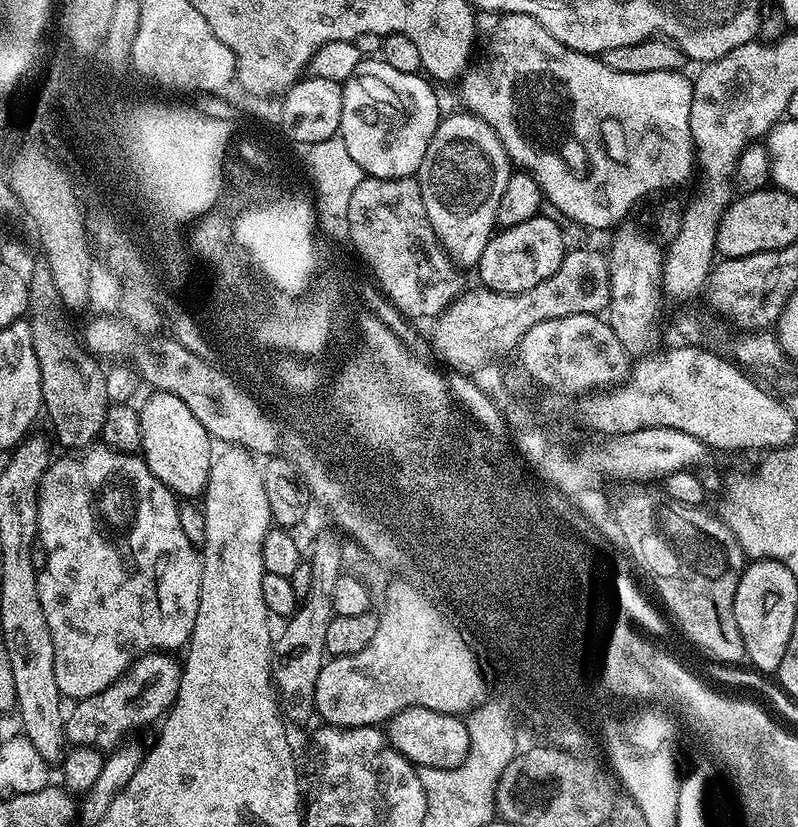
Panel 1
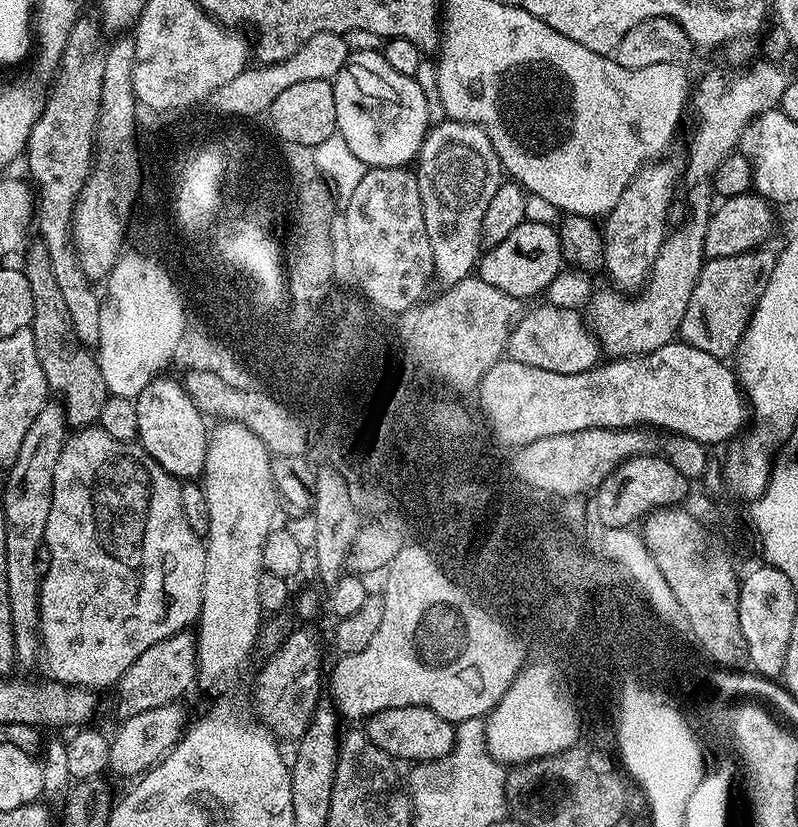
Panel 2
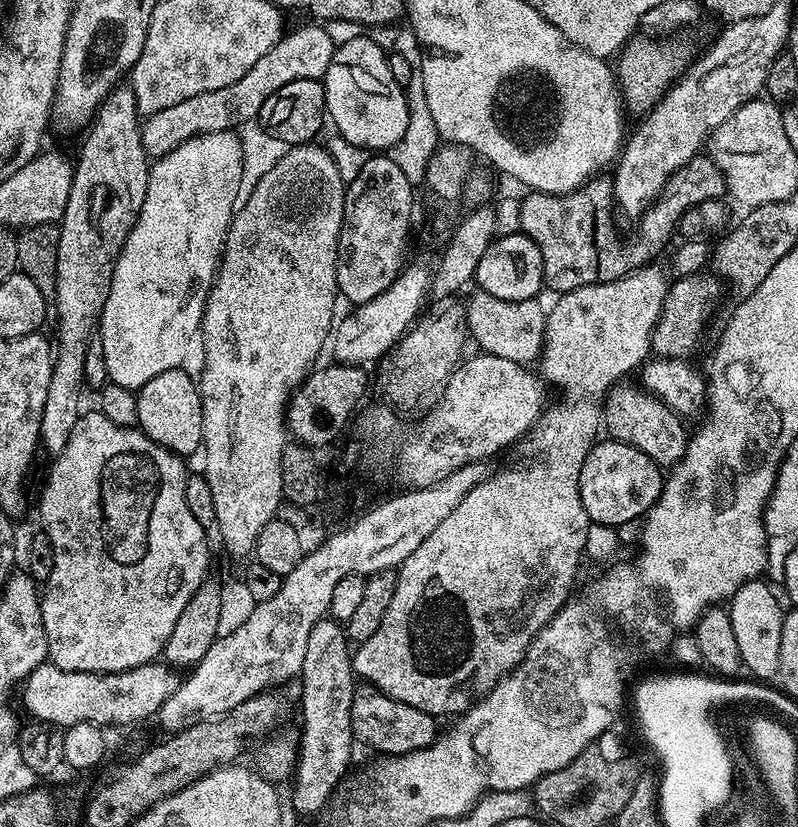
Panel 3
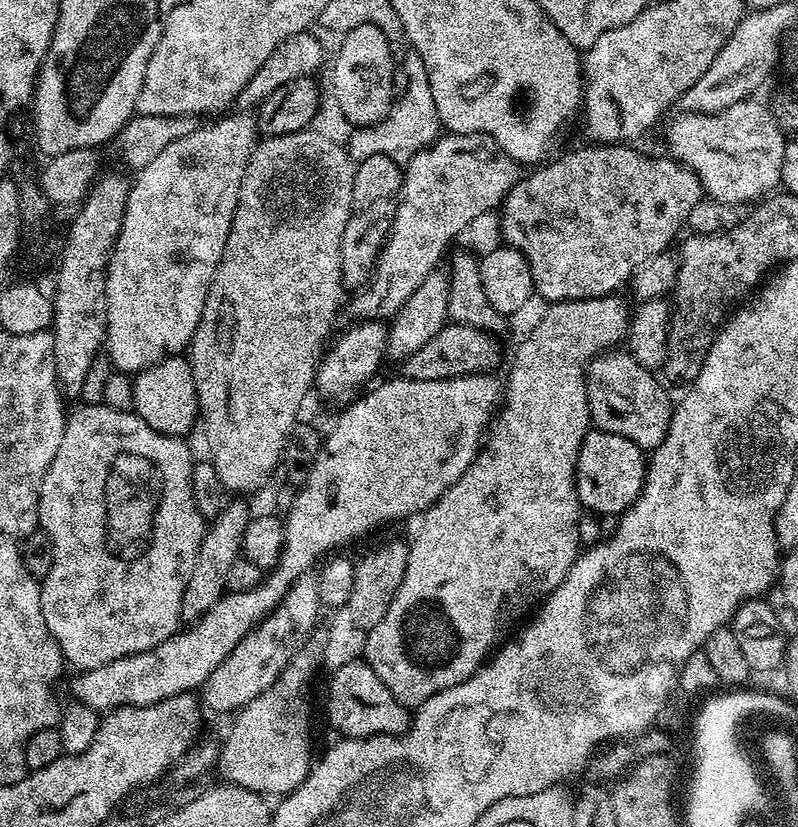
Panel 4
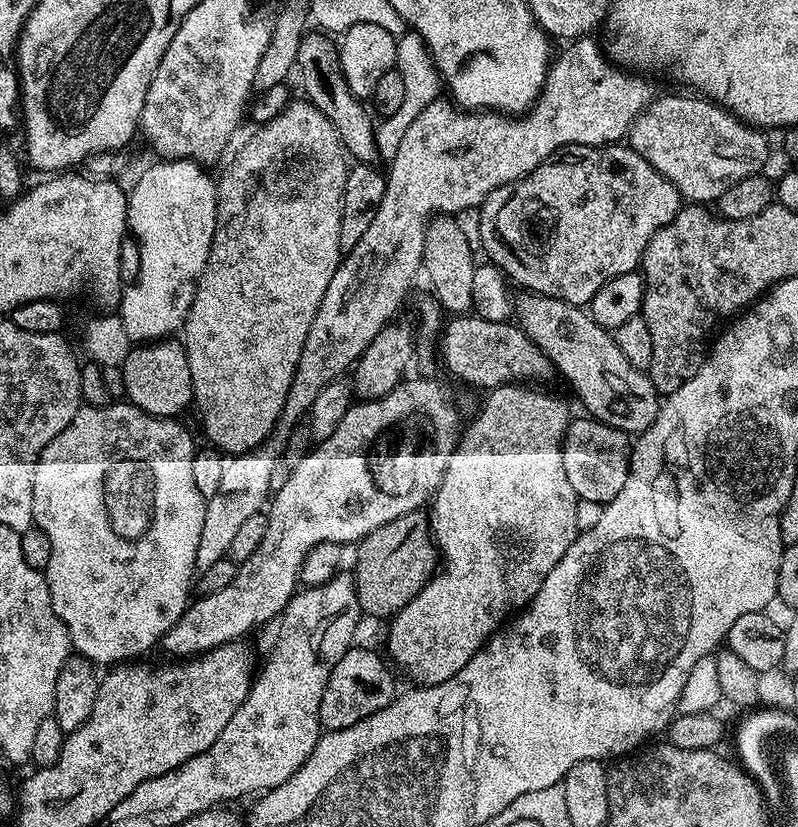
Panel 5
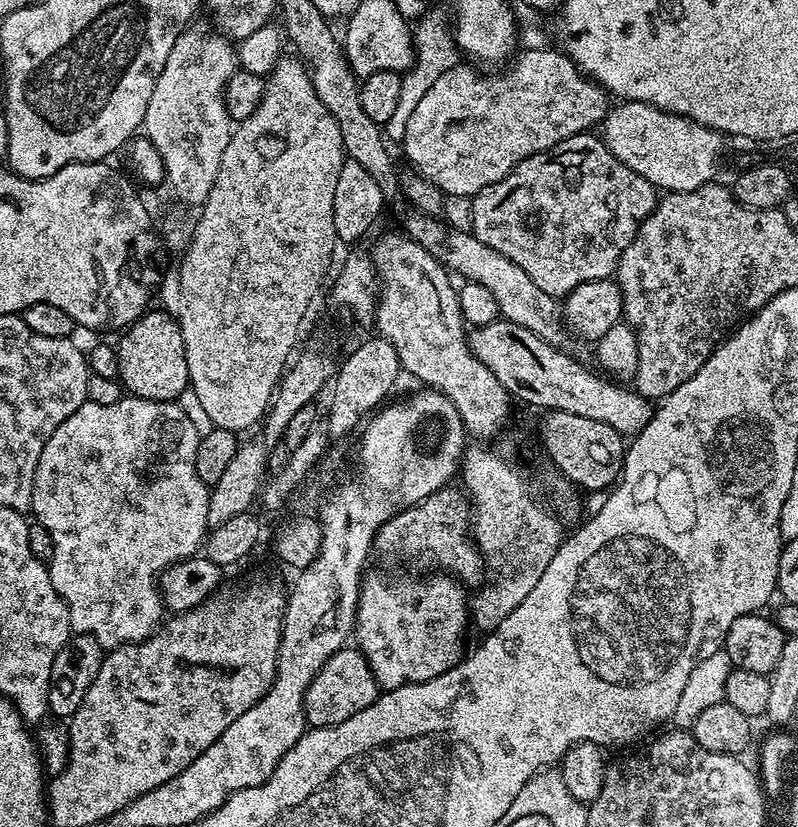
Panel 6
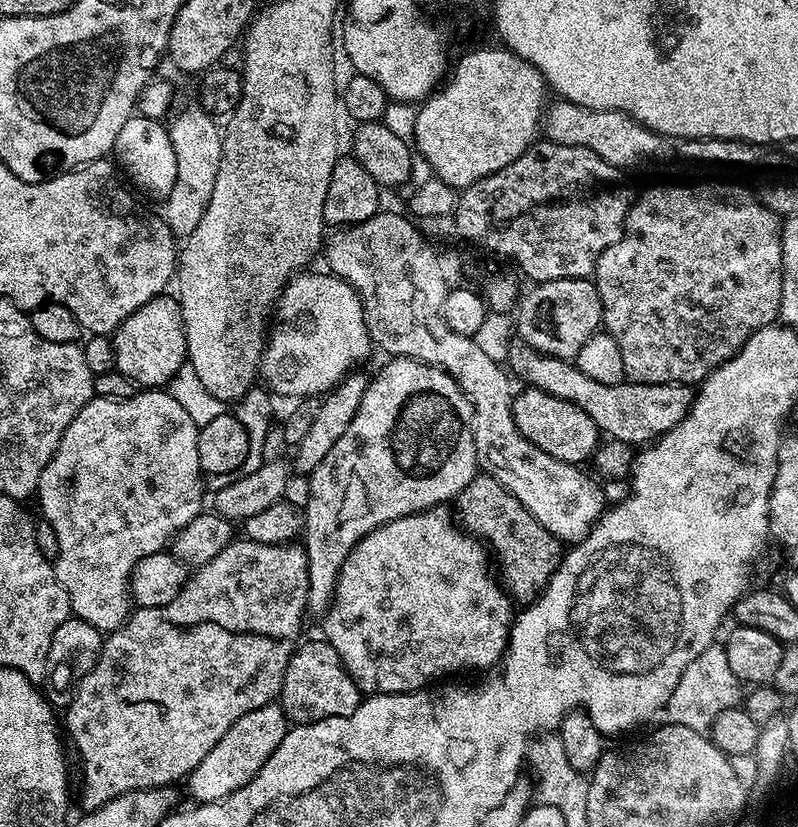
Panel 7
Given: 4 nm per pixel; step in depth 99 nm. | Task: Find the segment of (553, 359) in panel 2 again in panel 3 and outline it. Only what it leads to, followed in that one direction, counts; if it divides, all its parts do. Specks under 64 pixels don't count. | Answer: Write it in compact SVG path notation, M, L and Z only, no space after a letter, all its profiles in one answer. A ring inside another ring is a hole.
M479 290L473 293L466 300L466 328L471 339L472 336L476 339L476 344L480 347L477 349L490 356L510 358L510 362L535 365L544 351L545 305L540 305L539 299L510 302Z

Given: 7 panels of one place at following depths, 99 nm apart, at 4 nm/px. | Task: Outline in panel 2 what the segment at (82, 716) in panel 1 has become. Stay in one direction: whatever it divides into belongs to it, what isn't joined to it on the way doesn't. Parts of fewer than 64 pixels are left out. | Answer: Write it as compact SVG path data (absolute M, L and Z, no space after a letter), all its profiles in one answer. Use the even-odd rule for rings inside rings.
M185 630L150 646L121 674L115 685L116 712L120 720L130 718L134 714L142 714L142 710L154 710L158 706L177 703L180 695L198 680L196 663L196 639L191 631Z

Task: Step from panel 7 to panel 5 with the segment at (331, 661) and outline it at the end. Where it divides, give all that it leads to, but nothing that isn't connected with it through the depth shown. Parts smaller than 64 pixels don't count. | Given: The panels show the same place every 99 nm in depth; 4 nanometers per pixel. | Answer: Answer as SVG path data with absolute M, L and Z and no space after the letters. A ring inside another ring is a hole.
M353 646L346 654L342 654L330 674L330 682L326 682L326 690L322 690L321 729L333 732L346 726L354 726L354 722L362 722L372 714L378 714L378 710L396 699L398 687L396 688L395 682L392 681L393 669L381 653L380 656L372 648L359 646Z

